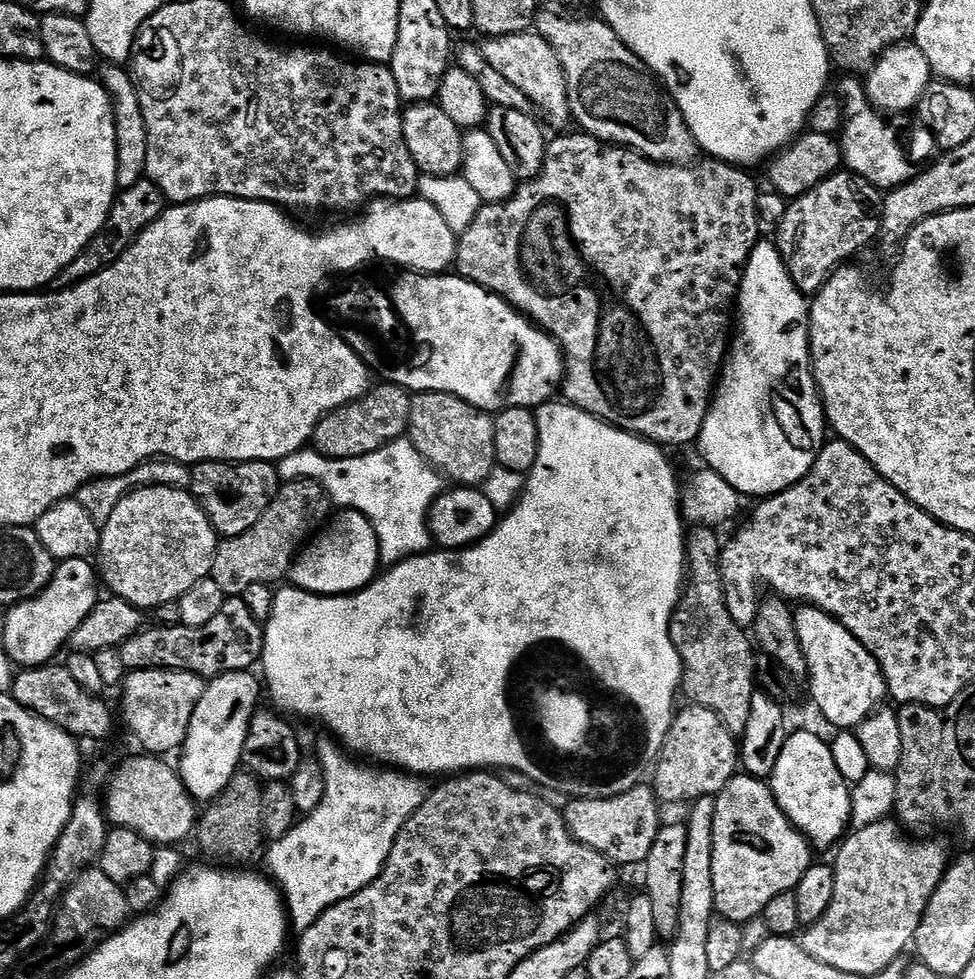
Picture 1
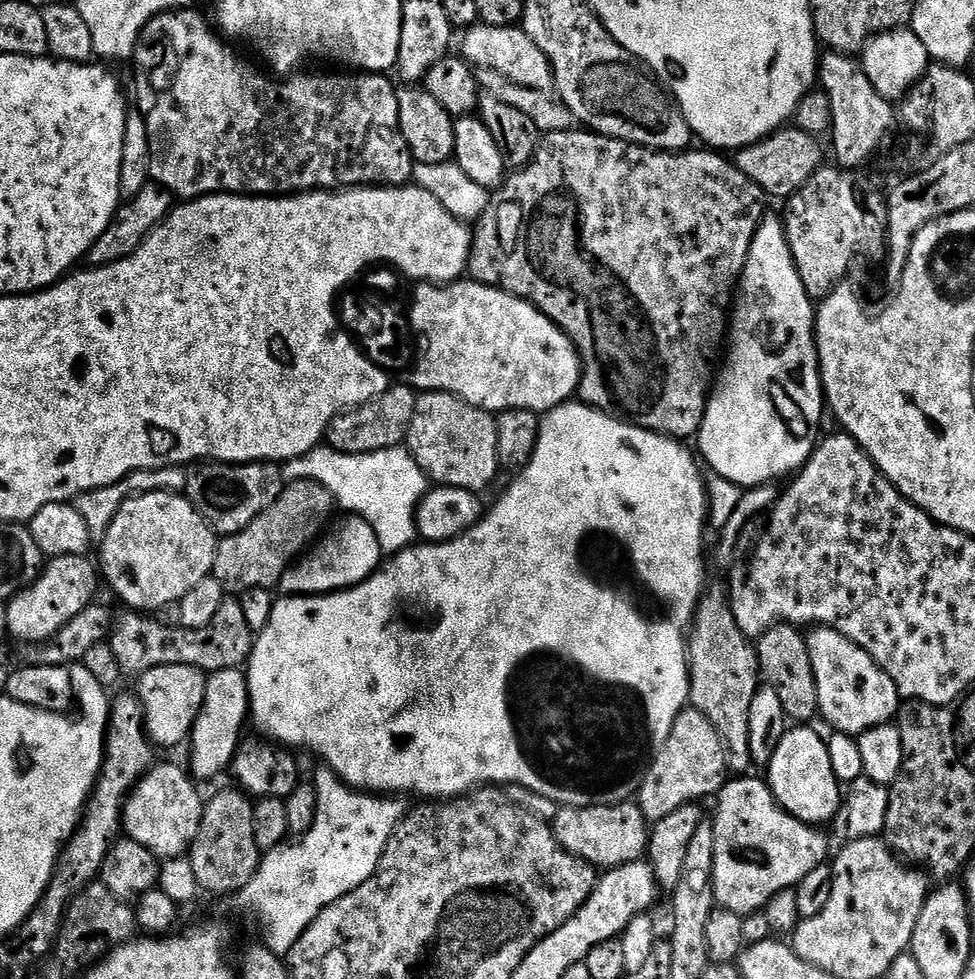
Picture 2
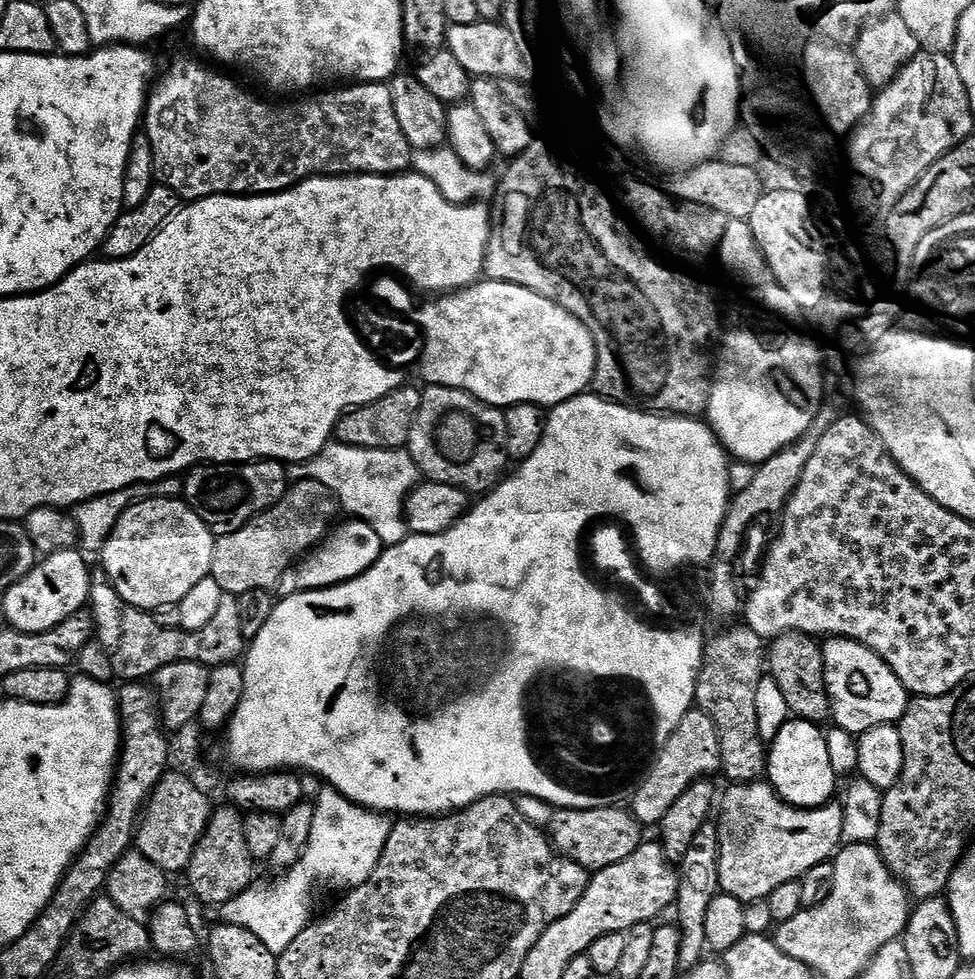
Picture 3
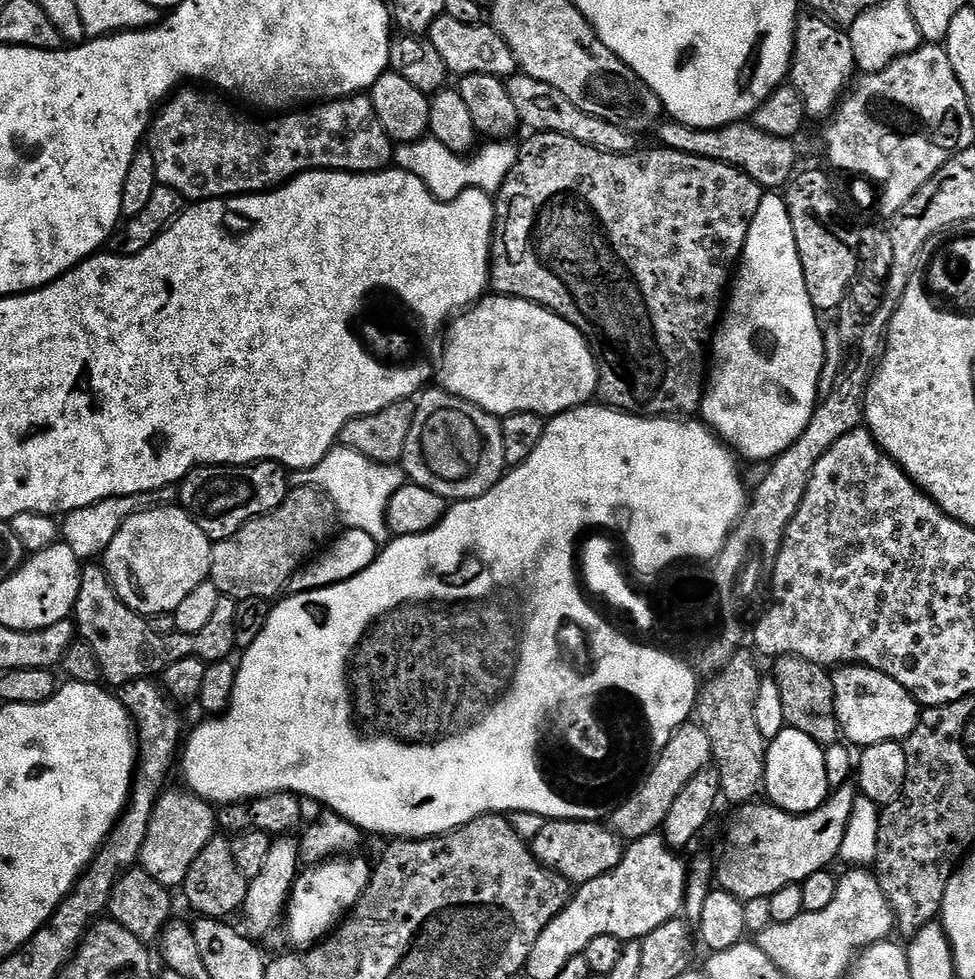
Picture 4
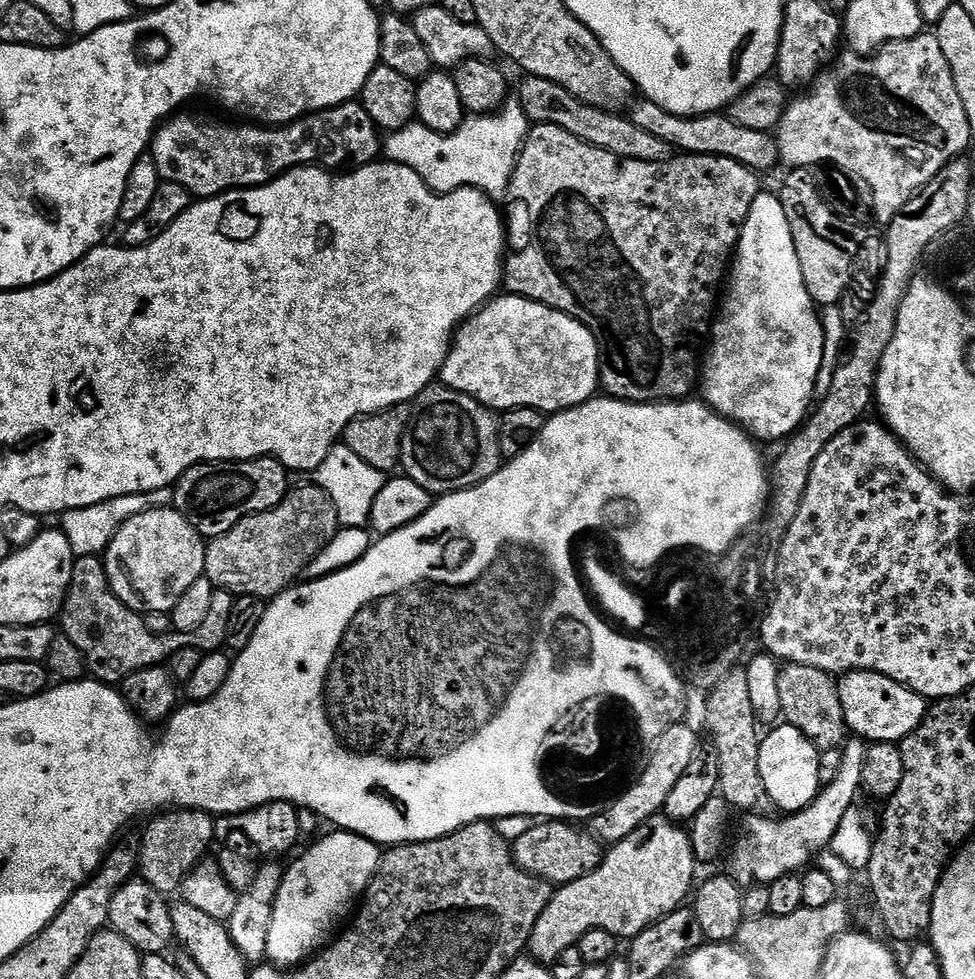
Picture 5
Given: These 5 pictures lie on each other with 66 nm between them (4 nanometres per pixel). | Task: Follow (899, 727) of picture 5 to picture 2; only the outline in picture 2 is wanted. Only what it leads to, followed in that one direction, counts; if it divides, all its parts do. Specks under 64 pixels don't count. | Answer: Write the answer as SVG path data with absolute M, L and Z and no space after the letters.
M816 626L807 633L810 666L818 686L818 712L837 733L859 737L861 732L887 724L900 711L902 697L894 682L850 638L833 628Z

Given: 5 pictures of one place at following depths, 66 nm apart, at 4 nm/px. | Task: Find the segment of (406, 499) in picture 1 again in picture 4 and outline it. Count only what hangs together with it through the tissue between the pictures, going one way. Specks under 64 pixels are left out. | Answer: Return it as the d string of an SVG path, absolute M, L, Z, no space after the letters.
M337 446L329 450L318 466L310 469L310 476L311 483L334 502L339 523L345 529L366 530L366 534L370 534L370 538L377 542L389 539L390 498L394 498L396 491L406 482L403 467L399 463L374 462L354 450Z

